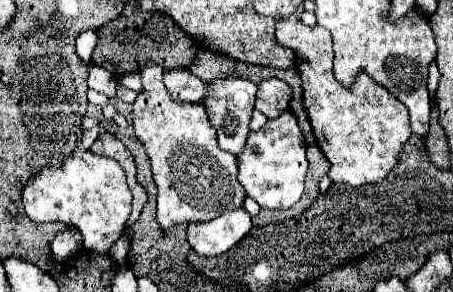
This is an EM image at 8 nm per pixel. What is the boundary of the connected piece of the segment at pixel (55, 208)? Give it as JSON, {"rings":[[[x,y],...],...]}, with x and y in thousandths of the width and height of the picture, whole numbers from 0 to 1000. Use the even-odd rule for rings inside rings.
{"rings":[[[166,510],[135,572],[99,572],[60,620],[51,647],[51,709],[68,757],[143,757],[179,791],[188,853],[236,866],[276,791],[276,764],[289,736],[289,654],[276,620],[276,586],[254,545]]]}

